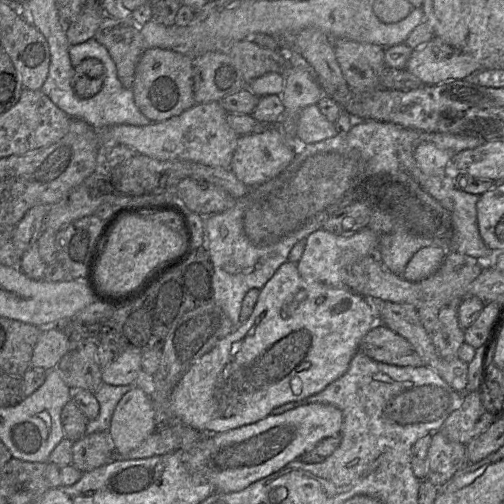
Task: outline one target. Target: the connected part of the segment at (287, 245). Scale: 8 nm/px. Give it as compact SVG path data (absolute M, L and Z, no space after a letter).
M357 120L346 134L337 134L333 138L299 146L295 149L293 161L278 176L257 187L250 187L250 191L236 199L234 206L228 210L205 217L206 247L214 268L213 302L228 315L235 327L240 325L242 301L246 293L255 288L261 290L277 269L288 262L289 253L298 241L322 229L329 217L359 200L361 185L366 179L378 173L396 172L401 169L398 159L399 146L415 149L422 142L430 142L439 149L457 153L476 148L486 141L469 136L419 132L391 123Z

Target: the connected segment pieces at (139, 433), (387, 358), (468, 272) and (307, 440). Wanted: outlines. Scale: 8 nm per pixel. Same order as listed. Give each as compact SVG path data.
M133 386L116 405L107 430L114 445L114 457L127 455L155 431L151 397Z
M376 322L362 338L358 350L377 362L405 367L424 366L415 348L381 322Z
M448 251L440 268L419 281L421 300L418 300L414 307L437 353L446 360L458 358L458 350L465 342L464 330L459 326L457 311L460 302L466 297L470 284L479 276L483 268L484 261L456 251Z
M310 403L279 415L270 414L258 422L227 432L204 434L190 450L175 452L181 453L192 476L212 485L214 492L237 492L300 459L325 438L339 435L342 424L343 413L337 407Z

